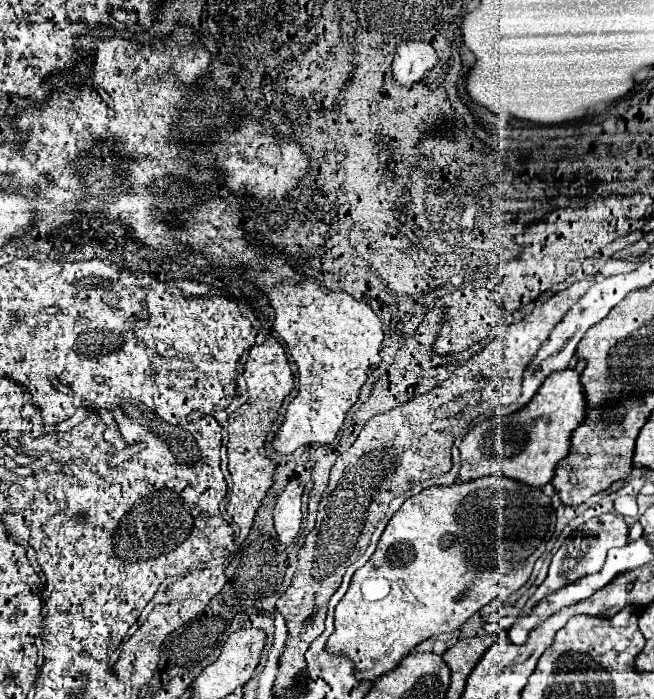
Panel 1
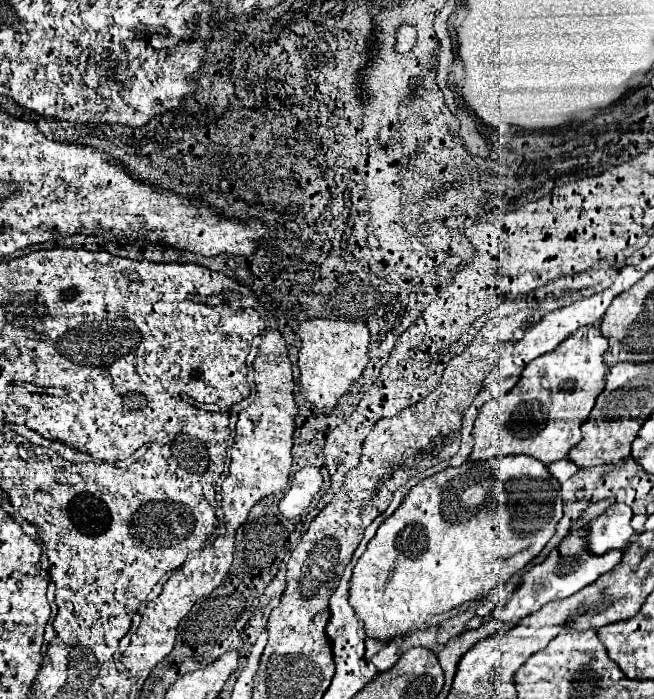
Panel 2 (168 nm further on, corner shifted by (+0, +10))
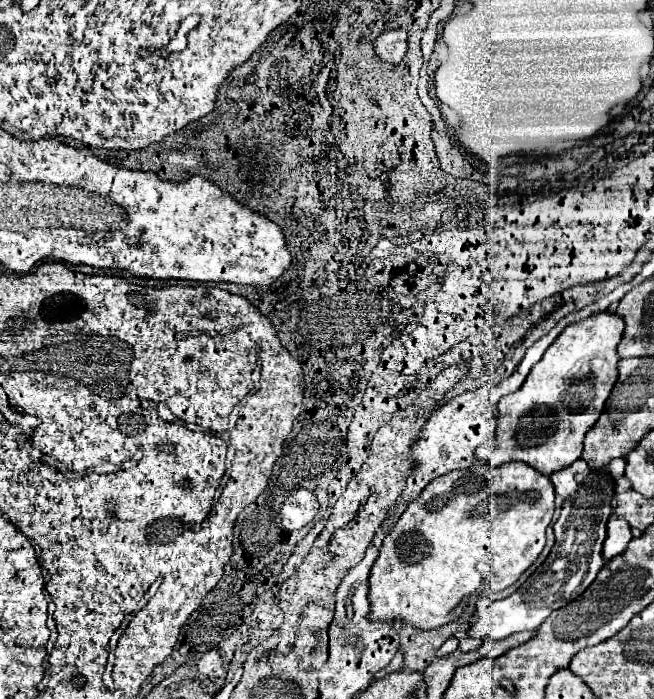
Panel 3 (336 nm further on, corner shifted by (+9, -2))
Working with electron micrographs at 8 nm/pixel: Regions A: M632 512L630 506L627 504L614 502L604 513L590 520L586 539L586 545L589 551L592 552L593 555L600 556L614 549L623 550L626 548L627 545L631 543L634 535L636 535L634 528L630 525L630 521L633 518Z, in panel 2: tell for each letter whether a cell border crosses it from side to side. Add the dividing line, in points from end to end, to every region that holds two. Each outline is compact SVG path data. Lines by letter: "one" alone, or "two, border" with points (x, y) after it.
A: one

